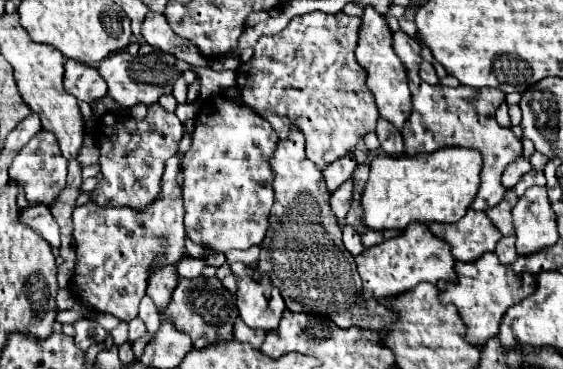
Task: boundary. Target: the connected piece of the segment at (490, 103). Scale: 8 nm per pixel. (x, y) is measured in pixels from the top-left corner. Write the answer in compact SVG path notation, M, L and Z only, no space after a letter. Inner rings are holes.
M402 29L394 33L394 49L398 57L406 63L408 69L408 79L410 79L410 91L412 91L412 113L406 119L402 127L402 137L404 137L404 151L406 155L418 155L418 153L430 153L440 147L470 147L480 151L482 155L482 171L480 171L480 187L478 195L474 197L472 209L476 211L486 211L494 207L502 197L504 197L504 187L500 185L500 175L506 169L508 163L516 161L522 155L522 141L514 137L512 129L500 127L494 119L494 113L498 105L504 101L504 93L492 87L466 87L460 85L458 89L444 87L444 85L428 85L420 79L418 69L422 63L422 47L420 43L406 35Z

